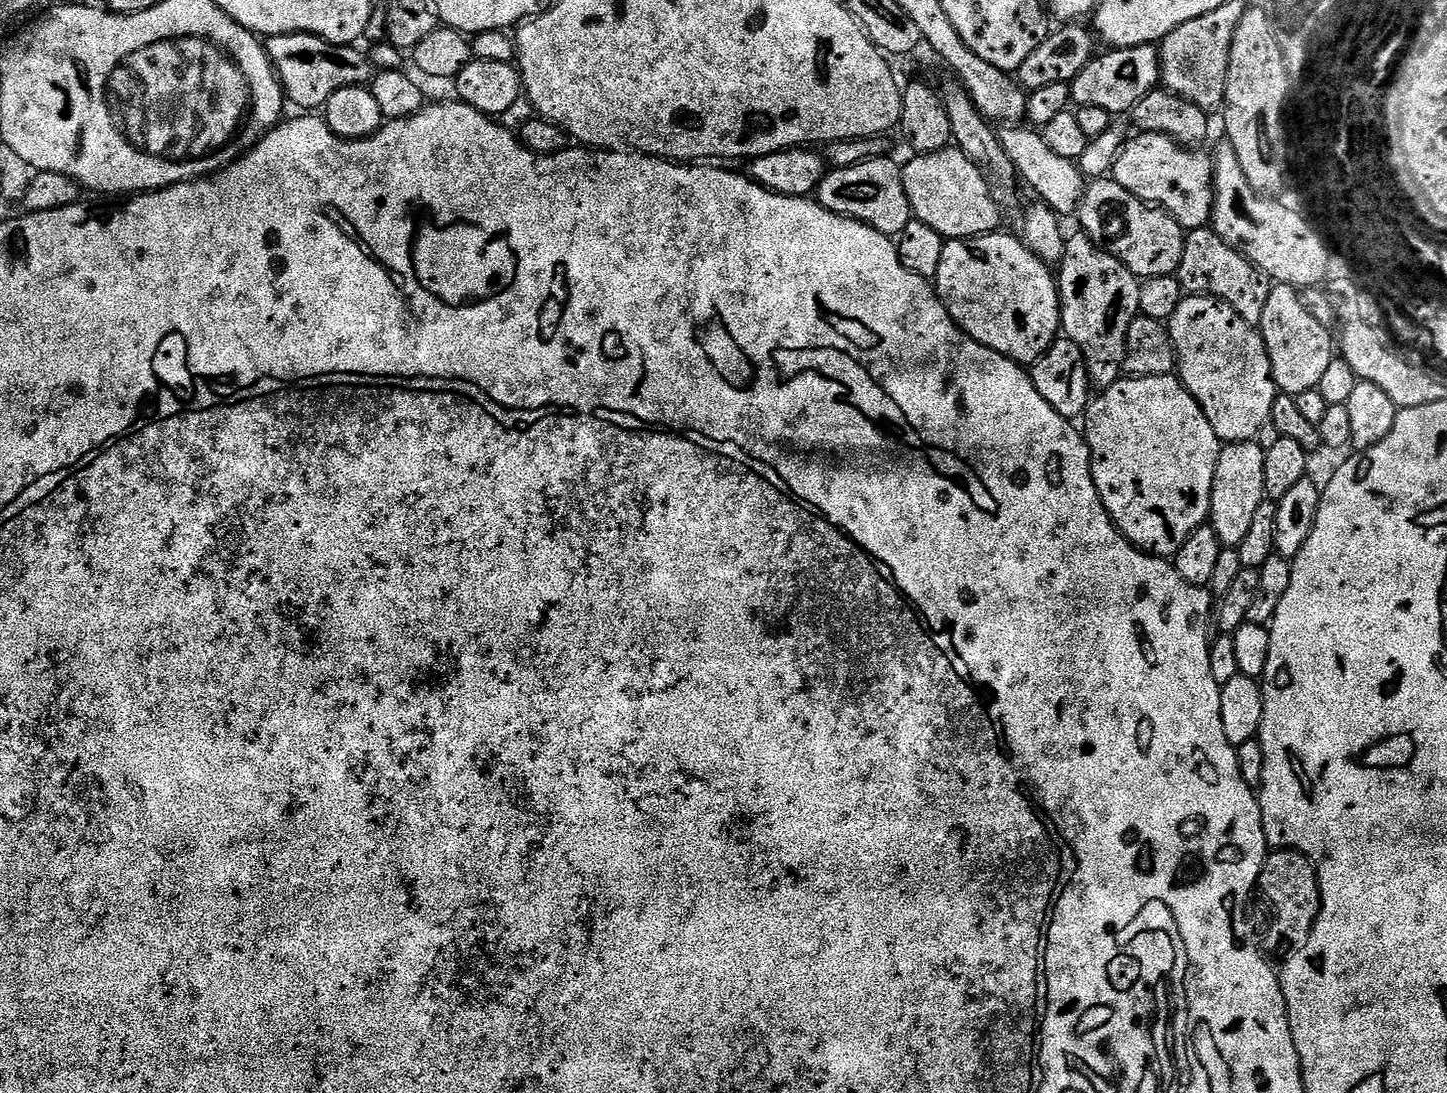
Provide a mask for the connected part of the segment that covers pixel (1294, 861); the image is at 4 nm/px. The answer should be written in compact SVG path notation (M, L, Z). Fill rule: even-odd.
M1277 849L1265 860L1258 886L1271 905L1275 936L1291 949L1304 946L1321 910L1320 883L1313 864L1296 849Z

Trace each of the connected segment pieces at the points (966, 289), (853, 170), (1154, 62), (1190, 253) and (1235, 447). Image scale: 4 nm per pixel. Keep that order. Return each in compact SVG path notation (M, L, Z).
M1004 230L972 236L968 240L950 240L942 250L942 262L934 281L936 293L946 306L950 318L970 338L990 350L1008 356L1015 364L1031 366L1061 335L1060 289L1053 269L1035 256L1019 235L1007 236Z
M892 158L864 160L860 164L849 168L832 168L825 175L814 196L826 210L830 210L839 216L848 216L852 220L861 220L864 224L869 224L871 228L878 230L884 236L899 237L900 232L906 230L906 222L914 219L912 207L906 198L904 173L901 165L899 163L896 165Z
M1157 45L1118 48L1108 50L1105 56L1097 55L1077 74L1070 84L1070 100L1081 108L1102 106L1102 110L1113 114L1128 114L1139 100L1146 98L1146 94L1157 91L1160 83L1160 50Z
M1210 226L1191 229L1185 235L1182 262L1174 275L1180 279L1185 293L1218 298L1253 326L1262 322L1262 310L1266 310L1266 298L1270 298L1274 286L1262 269L1249 262L1243 252L1234 250Z
M1243 440L1237 444L1224 444L1220 450L1218 466L1214 470L1212 511L1210 526L1218 534L1221 545L1239 546L1254 522L1254 513L1265 500L1264 453L1256 440Z

